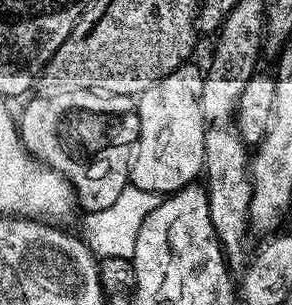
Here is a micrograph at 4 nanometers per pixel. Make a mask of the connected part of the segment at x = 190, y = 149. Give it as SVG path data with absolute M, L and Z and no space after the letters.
M195 62L182 64L137 97L139 137L131 153L131 186L163 198L196 183L204 175L207 124L201 114L203 74L204 69Z

